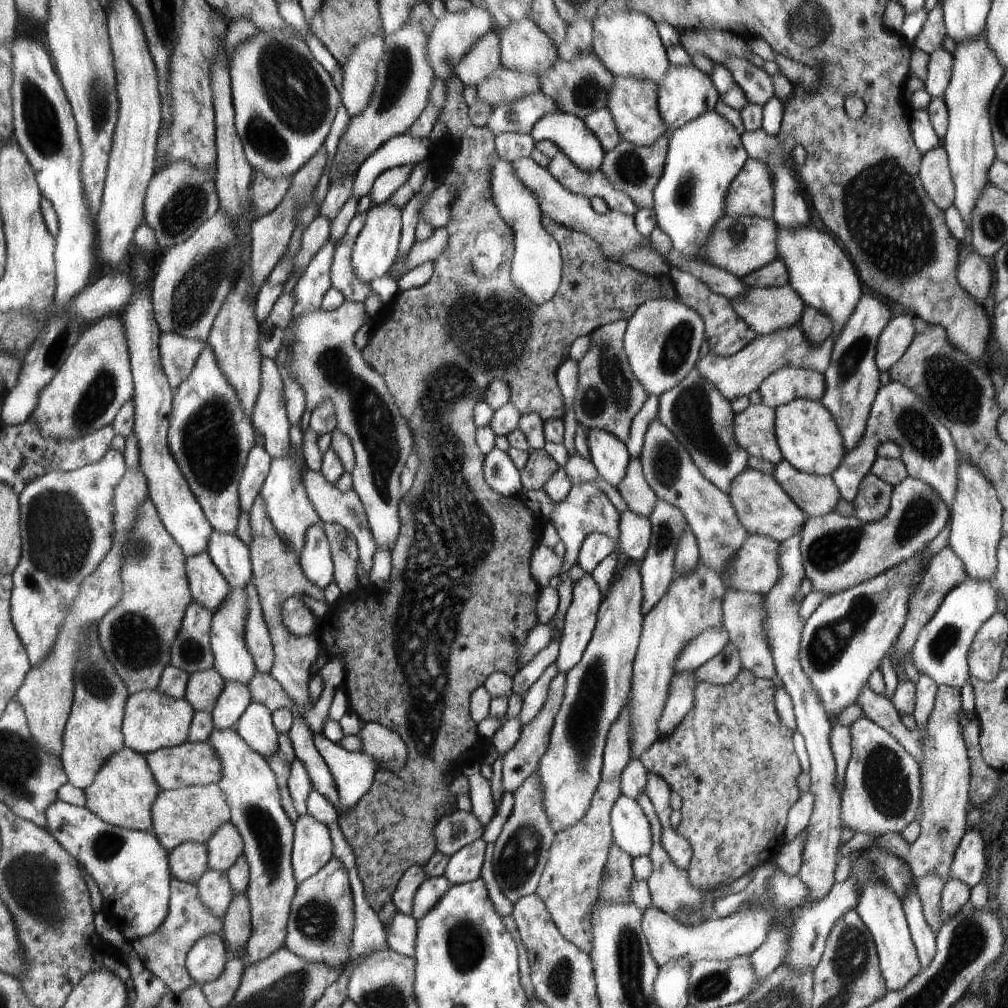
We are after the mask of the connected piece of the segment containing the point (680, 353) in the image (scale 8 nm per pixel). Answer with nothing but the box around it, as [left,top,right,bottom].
[623,299,705,397]

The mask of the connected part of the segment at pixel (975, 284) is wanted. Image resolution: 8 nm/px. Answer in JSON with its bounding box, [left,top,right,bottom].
[955,241,992,303]

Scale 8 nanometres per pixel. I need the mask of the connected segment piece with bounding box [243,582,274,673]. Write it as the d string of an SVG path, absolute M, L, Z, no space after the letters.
M254 584L243 589L247 595L247 616L245 621L245 642L255 663L257 672L271 673L274 663L273 645L263 618L259 595Z

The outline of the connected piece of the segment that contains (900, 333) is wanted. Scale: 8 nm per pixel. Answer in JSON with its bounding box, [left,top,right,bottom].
[875,316,916,370]

